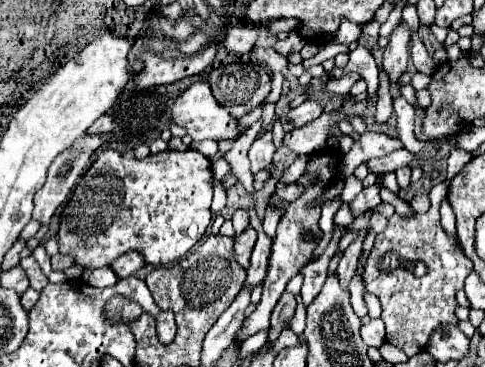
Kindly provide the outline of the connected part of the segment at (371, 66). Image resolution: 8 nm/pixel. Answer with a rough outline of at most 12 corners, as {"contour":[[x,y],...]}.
{"contour":[[364,46],[350,52],[344,68],[334,68],[330,78],[358,72],[368,82],[372,96],[378,90],[378,68]]}

